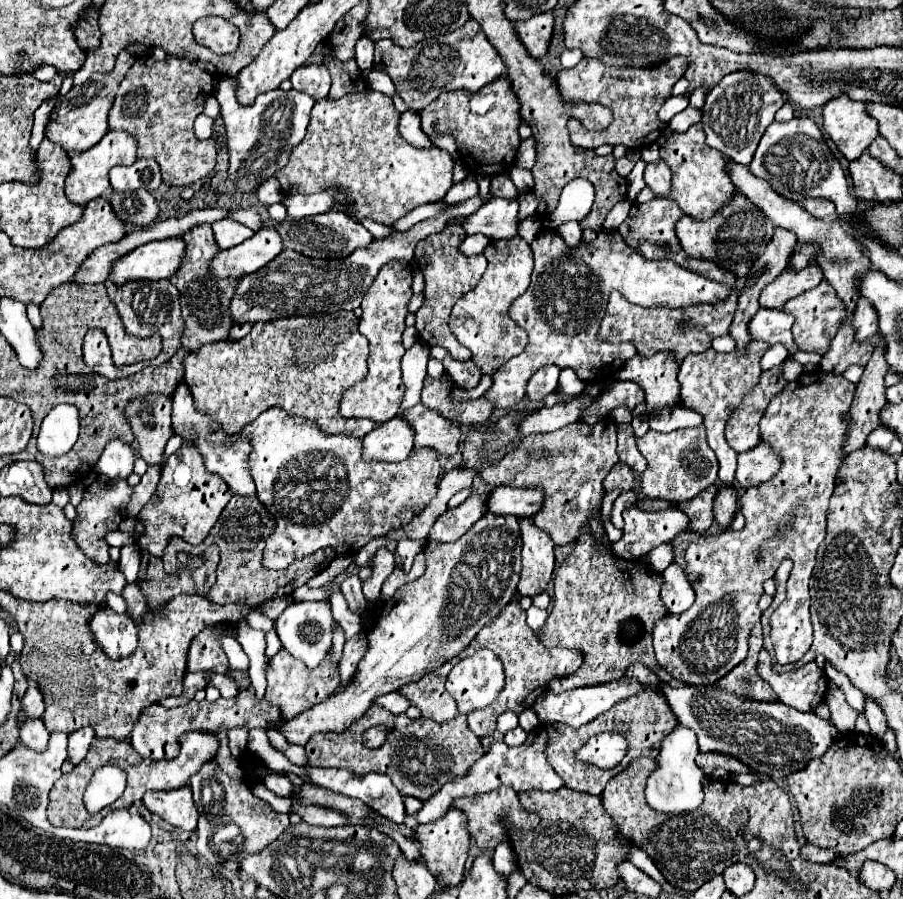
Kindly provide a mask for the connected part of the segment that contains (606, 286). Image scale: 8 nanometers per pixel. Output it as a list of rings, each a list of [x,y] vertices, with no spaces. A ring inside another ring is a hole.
[[[543,229],[531,243],[535,269],[529,289],[517,297],[509,307],[509,317],[529,333],[525,351],[503,365],[493,375],[493,385],[485,393],[487,401],[497,409],[511,409],[525,397],[529,377],[545,367],[569,367],[585,383],[591,381],[591,371],[603,377],[613,377],[625,361],[635,357],[635,345],[619,343],[609,345],[597,341],[599,323],[603,319],[609,293],[617,289],[629,303],[641,307],[667,307],[681,309],[701,303],[719,303],[733,293],[731,285],[711,281],[699,273],[683,269],[673,261],[647,261],[631,249],[617,231],[599,231],[597,239],[589,245],[569,249],[555,229]]]

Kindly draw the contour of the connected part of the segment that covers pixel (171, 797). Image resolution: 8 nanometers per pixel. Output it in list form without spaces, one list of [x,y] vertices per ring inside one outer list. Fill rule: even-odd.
[[[185,785],[175,791],[147,791],[143,795],[143,805],[159,815],[163,821],[185,829],[193,831],[197,827],[197,807],[191,799],[191,787]]]

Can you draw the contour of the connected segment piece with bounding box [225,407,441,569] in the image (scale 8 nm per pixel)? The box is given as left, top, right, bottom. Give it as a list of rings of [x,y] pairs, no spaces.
[[[279,407],[263,411],[239,433],[229,435],[225,445],[231,447],[237,439],[247,439],[251,445],[249,473],[257,485],[259,501],[277,523],[263,553],[263,565],[269,569],[285,569],[295,559],[311,555],[323,547],[333,547],[337,555],[355,555],[371,537],[387,535],[391,529],[395,531],[409,525],[415,513],[421,513],[431,503],[441,479],[441,463],[433,449],[413,449],[409,459],[401,463],[365,463],[359,455],[359,443],[355,437],[325,435],[315,423],[299,415],[293,417]]]

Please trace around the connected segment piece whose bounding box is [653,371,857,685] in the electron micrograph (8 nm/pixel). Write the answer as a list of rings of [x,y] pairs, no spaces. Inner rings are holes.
[[[803,373],[797,381],[789,383],[767,407],[759,427],[761,427],[761,443],[771,445],[775,453],[781,457],[779,473],[741,495],[741,513],[745,515],[743,531],[729,531],[719,533],[713,537],[701,537],[699,541],[691,543],[687,549],[687,567],[685,573],[691,581],[691,587],[697,595],[695,603],[681,615],[665,615],[661,621],[655,623],[653,629],[653,647],[657,663],[675,679],[689,681],[685,685],[699,685],[699,681],[691,679],[705,679],[705,685],[713,685],[717,679],[727,675],[737,663],[747,657],[747,643],[753,625],[757,623],[759,607],[757,601],[764,594],[765,579],[773,577],[777,567],[783,559],[793,561],[791,579],[787,585],[785,601],[775,609],[771,617],[771,633],[775,655],[779,663],[795,663],[799,661],[811,647],[813,641],[813,625],[809,613],[809,581],[815,567],[815,555],[819,543],[825,539],[825,513],[829,497],[835,489],[835,473],[839,465],[845,461],[843,453],[843,437],[847,435],[847,409],[851,409],[851,397],[855,397],[857,385],[847,381],[843,375],[835,373]]]

